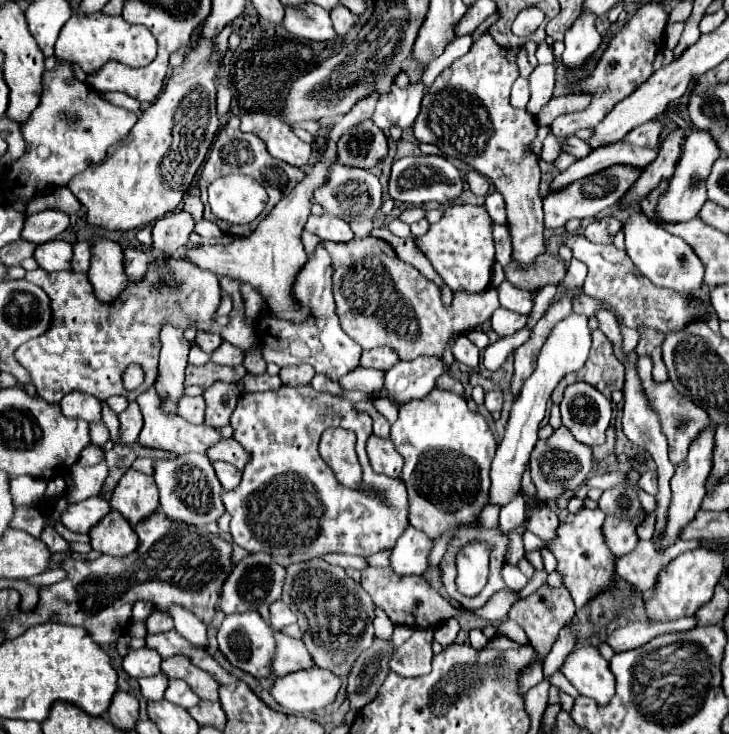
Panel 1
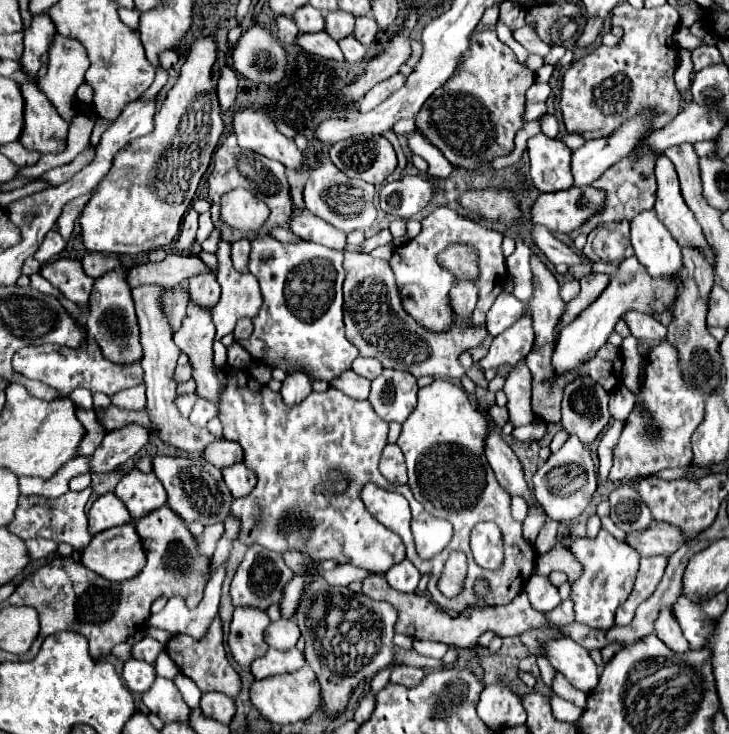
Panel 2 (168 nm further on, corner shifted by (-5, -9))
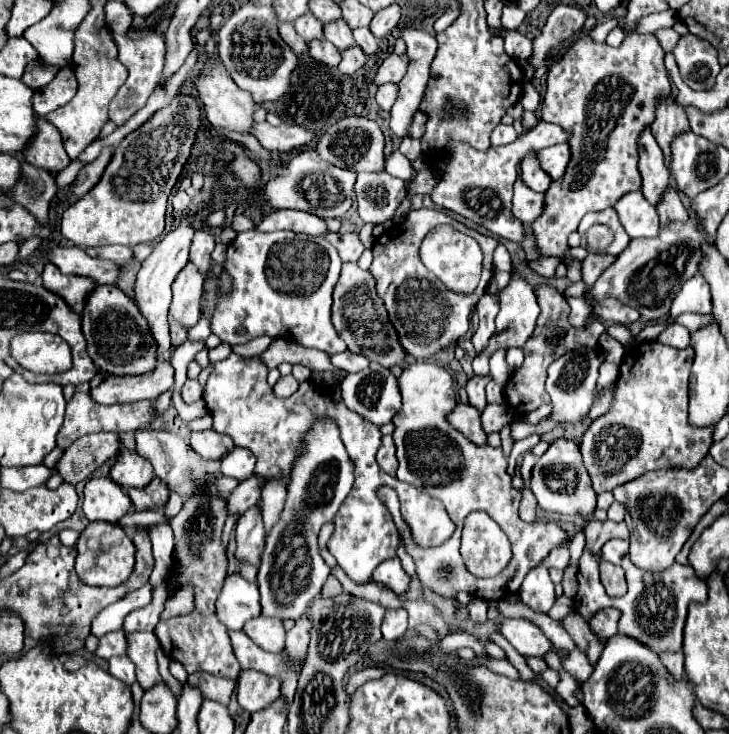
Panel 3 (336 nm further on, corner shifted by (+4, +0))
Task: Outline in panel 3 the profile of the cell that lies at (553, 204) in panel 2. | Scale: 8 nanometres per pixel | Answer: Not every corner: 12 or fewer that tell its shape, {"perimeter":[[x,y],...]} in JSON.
{"perimeter":[[514,183],[512,215],[530,225],[544,209],[544,193]]}

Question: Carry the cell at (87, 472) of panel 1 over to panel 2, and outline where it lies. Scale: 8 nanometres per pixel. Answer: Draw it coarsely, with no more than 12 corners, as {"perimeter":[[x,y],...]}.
{"perimeter":[[91,488],[57,500],[21,496],[9,532],[23,540],[91,542]]}

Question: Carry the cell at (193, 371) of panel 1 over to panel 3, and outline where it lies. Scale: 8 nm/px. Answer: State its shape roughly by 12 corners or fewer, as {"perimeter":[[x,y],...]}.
{"perimeter":[[90,393],[68,401],[56,445],[88,433],[136,431],[156,417],[152,401],[96,405]]}

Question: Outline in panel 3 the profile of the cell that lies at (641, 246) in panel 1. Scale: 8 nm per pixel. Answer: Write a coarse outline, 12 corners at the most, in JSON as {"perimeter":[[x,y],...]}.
{"perimeter":[[630,191],[614,205],[624,231],[656,237],[656,207],[640,191]]}

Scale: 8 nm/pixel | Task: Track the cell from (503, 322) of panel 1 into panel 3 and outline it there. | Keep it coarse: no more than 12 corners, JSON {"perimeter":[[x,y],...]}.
{"perimeter":[[516,273],[498,295],[496,333],[474,375],[488,375],[498,347],[524,347],[540,307],[530,285]]}

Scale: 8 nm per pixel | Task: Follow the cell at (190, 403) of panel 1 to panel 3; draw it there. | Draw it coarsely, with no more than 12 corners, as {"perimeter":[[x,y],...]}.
{"perimeter":[[188,379],[182,387],[184,403],[202,397],[202,387],[196,379]]}

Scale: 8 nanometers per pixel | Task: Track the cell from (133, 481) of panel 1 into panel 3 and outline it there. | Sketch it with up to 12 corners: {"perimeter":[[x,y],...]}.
{"perimeter":[[122,447],[110,477],[124,489],[146,487],[154,471]]}

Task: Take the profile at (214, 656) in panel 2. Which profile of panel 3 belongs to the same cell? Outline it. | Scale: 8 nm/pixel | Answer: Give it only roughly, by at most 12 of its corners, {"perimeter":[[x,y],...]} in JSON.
{"perimeter":[[200,491],[170,519],[166,585],[194,609],[154,629],[188,673],[236,679],[216,599],[228,571],[226,497]]}

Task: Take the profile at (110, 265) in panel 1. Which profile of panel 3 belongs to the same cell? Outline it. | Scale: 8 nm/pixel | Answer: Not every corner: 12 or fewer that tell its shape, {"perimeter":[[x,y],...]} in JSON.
{"perimeter":[[98,285],[82,313],[94,365],[110,375],[156,367],[136,303]]}

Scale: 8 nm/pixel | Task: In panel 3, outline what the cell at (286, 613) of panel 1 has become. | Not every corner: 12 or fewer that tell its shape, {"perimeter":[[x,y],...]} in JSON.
{"perimeter":[[256,617],[244,633],[264,651],[284,649],[284,625],[274,617]]}

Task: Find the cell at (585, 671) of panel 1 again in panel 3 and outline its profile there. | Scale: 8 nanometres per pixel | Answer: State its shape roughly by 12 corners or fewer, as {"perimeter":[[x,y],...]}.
{"perimeter":[[526,619],[498,631],[524,657],[544,657],[552,643]]}

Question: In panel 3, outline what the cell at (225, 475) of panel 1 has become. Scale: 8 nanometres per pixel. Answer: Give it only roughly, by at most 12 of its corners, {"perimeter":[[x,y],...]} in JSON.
{"perimeter":[[236,447],[220,473],[244,481],[254,473],[252,451]]}

